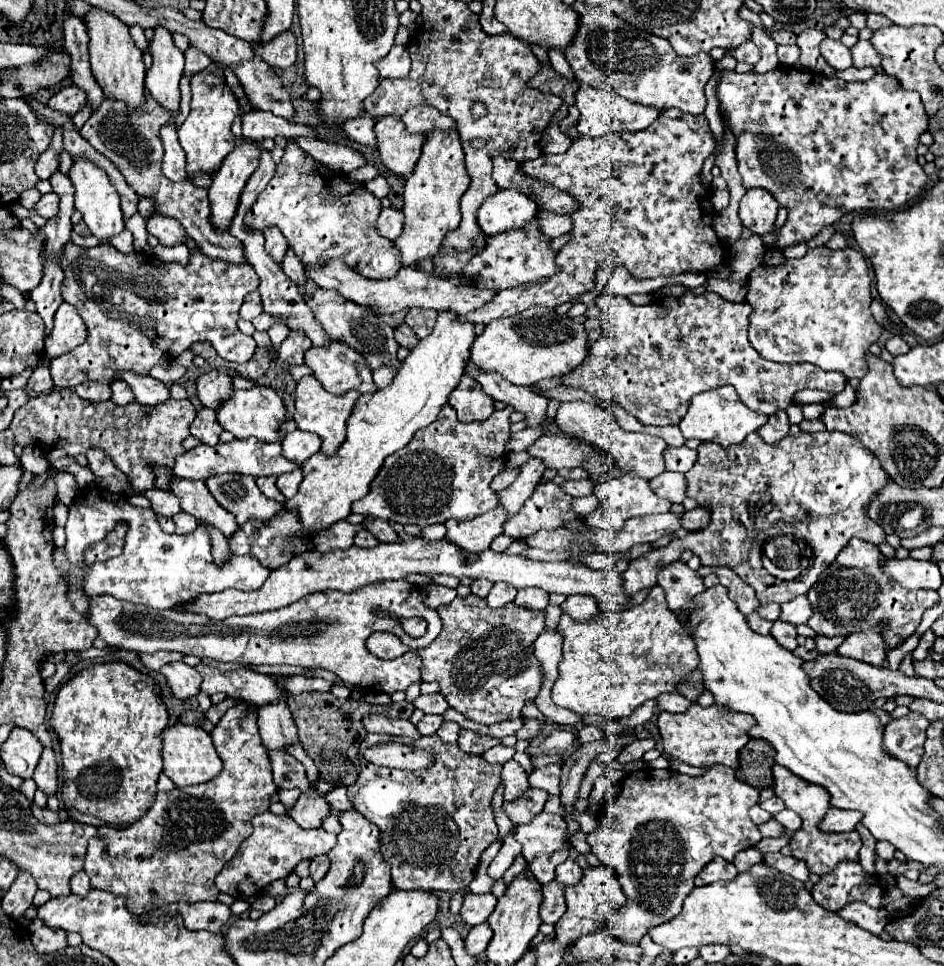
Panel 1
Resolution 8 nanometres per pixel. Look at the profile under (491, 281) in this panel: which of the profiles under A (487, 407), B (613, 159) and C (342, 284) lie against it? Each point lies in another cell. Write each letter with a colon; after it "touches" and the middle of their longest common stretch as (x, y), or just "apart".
A: apart
B: touches (533, 281)
C: touches (486, 288)

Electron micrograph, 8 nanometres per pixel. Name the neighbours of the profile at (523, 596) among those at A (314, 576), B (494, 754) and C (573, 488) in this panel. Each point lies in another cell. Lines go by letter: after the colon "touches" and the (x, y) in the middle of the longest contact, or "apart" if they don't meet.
A: touches (534, 587)
B: apart
C: apart

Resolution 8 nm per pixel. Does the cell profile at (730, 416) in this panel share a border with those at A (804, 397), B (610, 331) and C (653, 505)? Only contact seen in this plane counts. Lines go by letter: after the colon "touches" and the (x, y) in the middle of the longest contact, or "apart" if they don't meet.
A: apart
B: touches (737, 396)
C: apart

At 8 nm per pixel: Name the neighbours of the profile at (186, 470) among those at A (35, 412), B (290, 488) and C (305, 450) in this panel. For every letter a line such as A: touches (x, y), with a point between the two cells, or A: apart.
A: touches (177, 457)
B: touches (289, 471)
C: touches (285, 456)

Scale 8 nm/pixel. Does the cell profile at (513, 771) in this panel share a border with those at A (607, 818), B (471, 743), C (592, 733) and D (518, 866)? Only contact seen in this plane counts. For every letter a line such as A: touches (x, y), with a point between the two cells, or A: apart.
A: apart
B: apart
C: apart
D: apart

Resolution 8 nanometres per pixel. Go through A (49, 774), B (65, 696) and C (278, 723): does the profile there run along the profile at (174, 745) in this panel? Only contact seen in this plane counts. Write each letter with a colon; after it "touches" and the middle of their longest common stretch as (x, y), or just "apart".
A: apart
B: touches (161, 747)
C: apart

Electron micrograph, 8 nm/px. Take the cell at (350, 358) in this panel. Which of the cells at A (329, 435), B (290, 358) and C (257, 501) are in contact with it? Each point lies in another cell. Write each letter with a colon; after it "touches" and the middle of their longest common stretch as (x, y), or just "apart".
A: touches (333, 392)
B: touches (304, 353)
C: apart

